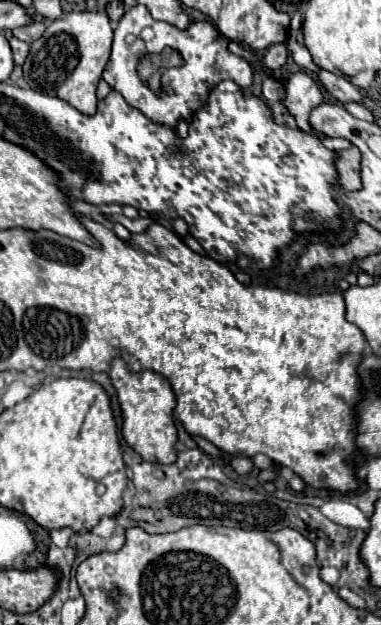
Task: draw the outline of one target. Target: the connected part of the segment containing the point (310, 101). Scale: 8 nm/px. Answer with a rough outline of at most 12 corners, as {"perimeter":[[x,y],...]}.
{"perimeter":[[296,72],[286,82],[284,104],[298,126],[308,124],[310,110],[324,102],[316,76]]}

